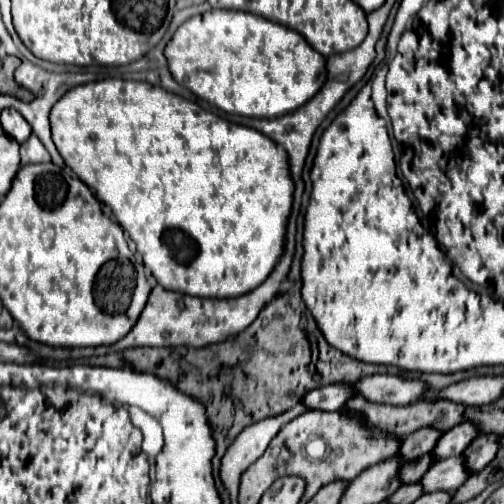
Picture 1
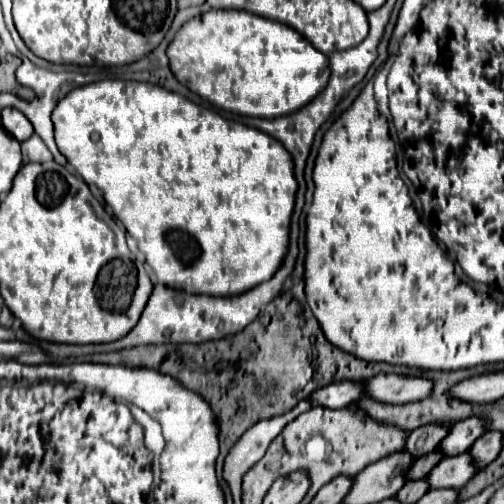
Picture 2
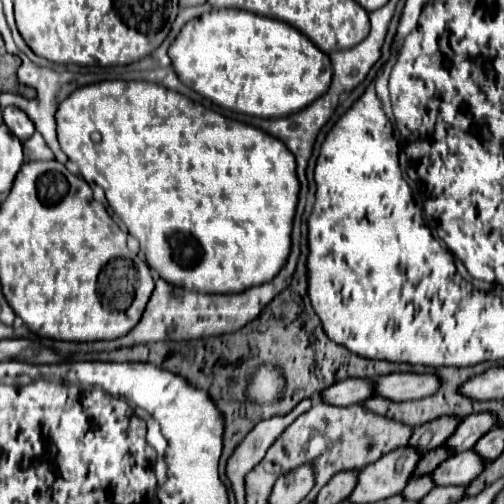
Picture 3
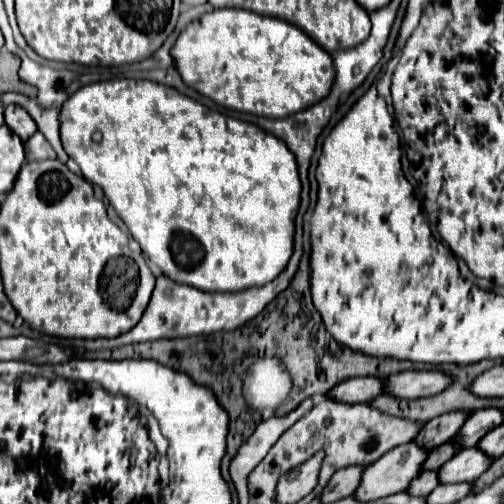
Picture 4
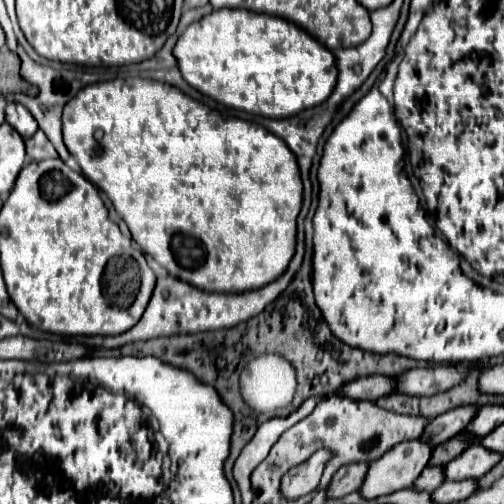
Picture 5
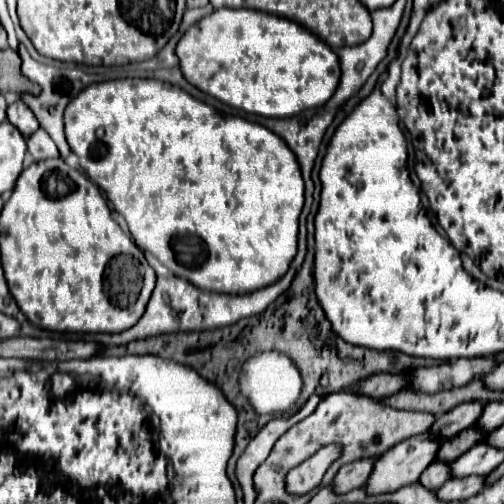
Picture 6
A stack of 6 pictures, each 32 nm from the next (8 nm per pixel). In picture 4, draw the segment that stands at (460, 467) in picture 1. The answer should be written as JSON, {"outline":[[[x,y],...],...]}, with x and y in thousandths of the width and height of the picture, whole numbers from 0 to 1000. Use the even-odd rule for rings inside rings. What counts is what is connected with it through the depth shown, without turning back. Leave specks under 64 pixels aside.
{"outline":[[[948,885],[921,889],[921,893],[913,893],[909,905],[889,913],[873,929],[873,956],[877,960],[889,960],[889,956],[940,956],[964,937],[968,921],[976,921],[980,913],[984,913],[980,905],[968,905],[964,897],[952,897]]]}

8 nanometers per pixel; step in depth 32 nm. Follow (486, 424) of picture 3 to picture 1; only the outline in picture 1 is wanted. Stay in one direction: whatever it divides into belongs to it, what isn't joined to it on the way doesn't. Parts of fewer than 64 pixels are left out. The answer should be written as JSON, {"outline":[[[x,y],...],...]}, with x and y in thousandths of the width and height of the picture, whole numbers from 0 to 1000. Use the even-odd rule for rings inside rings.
{"outline":[[[905,841],[905,849],[889,853],[869,873],[857,901],[865,905],[865,913],[913,905],[944,865],[952,865],[952,857],[944,857],[944,841]]]}

